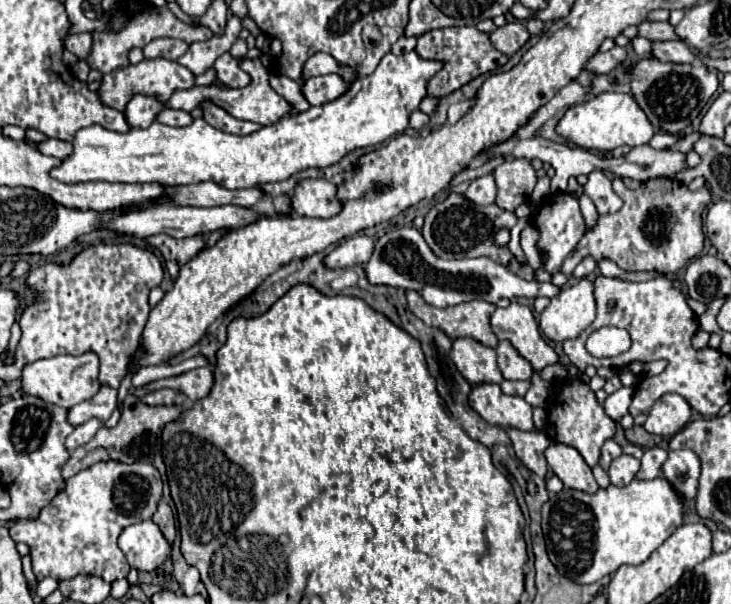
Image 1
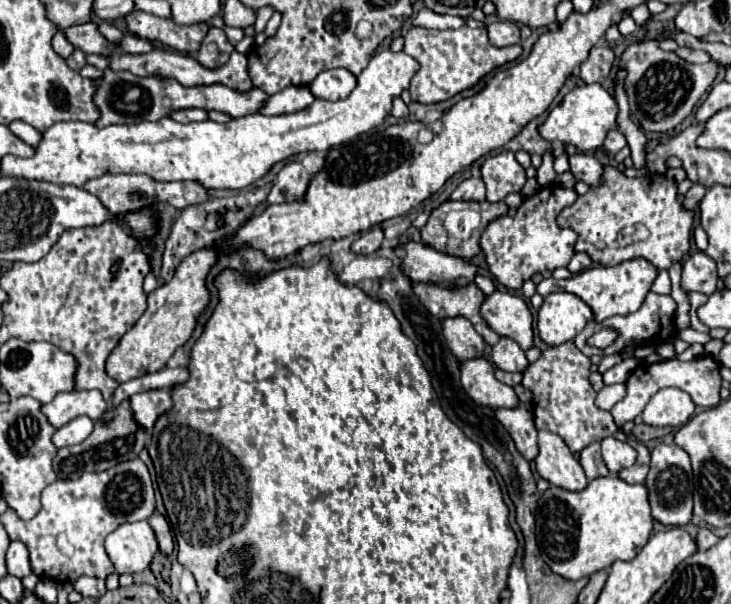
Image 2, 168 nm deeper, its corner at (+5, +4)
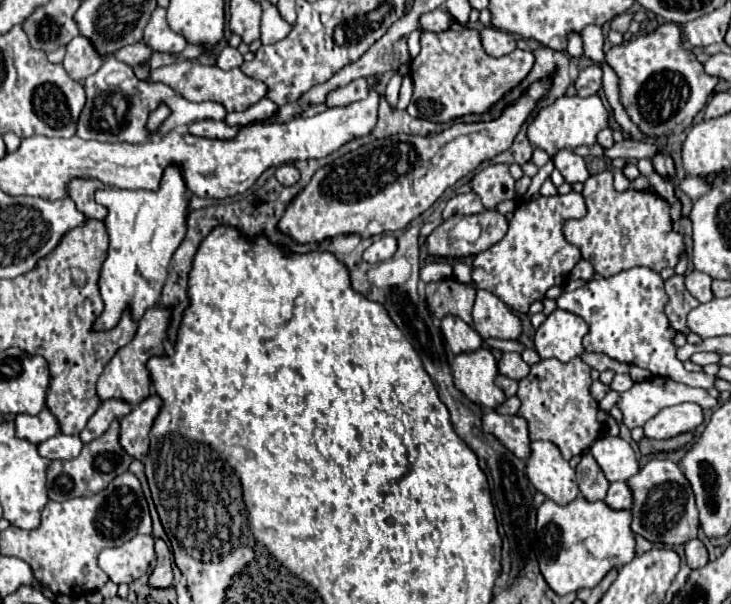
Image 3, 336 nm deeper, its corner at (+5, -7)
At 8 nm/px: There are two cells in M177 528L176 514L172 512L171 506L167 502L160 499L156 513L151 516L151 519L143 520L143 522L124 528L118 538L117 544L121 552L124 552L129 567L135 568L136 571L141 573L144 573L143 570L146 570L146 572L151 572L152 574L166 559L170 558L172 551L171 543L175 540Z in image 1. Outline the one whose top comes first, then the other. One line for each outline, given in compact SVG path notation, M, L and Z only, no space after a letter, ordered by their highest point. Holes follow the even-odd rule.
M163 499L159 500L156 513L151 516L151 519L159 526L160 531L170 543L173 543L177 535L178 523L176 521L176 514L171 510L171 506Z
M152 519L124 528L117 541L129 567L144 573L154 573L170 558L172 545Z

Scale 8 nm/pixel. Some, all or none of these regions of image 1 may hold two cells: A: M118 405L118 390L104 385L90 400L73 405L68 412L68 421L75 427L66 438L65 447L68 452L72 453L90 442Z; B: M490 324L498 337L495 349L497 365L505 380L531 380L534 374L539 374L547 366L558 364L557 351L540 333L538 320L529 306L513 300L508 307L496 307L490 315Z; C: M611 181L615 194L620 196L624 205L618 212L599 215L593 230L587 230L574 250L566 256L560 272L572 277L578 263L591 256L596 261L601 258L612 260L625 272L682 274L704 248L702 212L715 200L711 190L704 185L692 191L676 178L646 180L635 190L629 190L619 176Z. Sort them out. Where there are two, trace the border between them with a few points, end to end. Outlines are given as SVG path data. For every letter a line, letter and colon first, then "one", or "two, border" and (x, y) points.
A: two, border (102, 423), (97, 418), (90, 418), (75, 427)
B: two, border (498, 341), (505, 339), (529, 363), (534, 373)
C: one

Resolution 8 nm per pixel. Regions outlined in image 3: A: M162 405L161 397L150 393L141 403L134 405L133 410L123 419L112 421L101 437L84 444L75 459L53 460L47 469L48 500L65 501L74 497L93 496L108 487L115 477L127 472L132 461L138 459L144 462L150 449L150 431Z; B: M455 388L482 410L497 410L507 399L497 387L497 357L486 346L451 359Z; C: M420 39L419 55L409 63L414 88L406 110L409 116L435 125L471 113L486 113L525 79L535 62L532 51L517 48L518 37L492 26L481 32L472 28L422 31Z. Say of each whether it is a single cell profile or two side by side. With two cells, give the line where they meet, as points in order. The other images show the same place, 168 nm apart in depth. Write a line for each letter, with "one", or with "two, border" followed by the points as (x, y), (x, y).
A: two, border (120, 420), (118, 443), (133, 460)
B: one
C: two, border (480, 32), (482, 46), (492, 56), (498, 57), (518, 48)

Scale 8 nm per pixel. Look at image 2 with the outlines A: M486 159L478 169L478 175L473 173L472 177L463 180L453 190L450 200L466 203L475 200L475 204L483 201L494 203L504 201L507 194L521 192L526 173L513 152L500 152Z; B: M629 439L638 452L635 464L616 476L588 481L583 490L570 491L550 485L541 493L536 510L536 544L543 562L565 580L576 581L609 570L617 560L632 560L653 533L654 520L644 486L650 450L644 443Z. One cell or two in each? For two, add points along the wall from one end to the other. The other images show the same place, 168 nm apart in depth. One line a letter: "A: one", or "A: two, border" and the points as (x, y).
A: two, border (477, 175), (484, 183), (486, 200)
B: two, border (616, 477), (628, 483), (643, 483)

